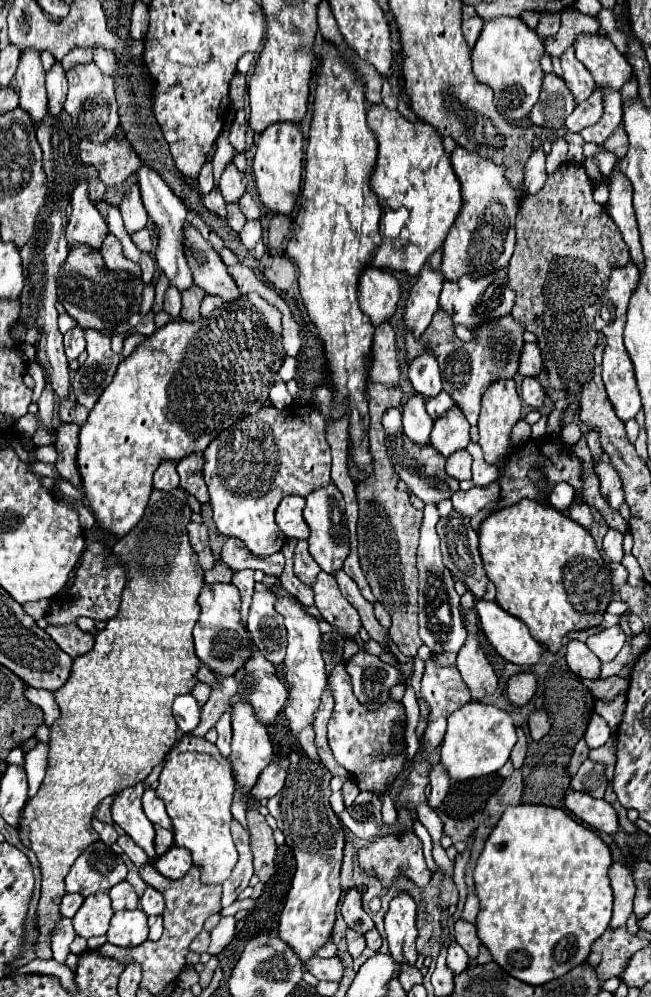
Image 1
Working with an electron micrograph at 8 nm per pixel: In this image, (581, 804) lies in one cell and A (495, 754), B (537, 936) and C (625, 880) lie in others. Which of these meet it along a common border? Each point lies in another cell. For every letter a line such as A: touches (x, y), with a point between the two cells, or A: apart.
A: apart
B: touches (580, 821)
C: apart

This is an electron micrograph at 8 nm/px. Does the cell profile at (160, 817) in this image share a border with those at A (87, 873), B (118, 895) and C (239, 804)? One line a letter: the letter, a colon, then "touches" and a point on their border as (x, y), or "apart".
A: apart
B: apart
C: apart

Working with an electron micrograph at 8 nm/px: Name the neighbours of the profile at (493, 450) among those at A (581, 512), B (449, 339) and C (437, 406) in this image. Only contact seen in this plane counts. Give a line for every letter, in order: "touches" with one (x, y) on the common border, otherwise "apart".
A: apart
B: touches (485, 389)
C: apart

